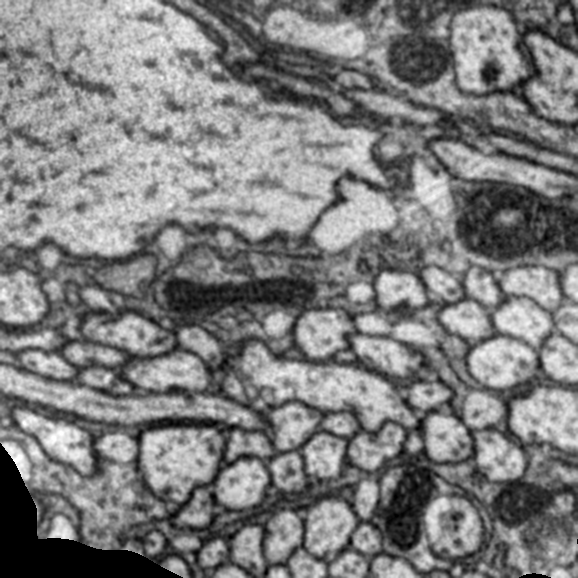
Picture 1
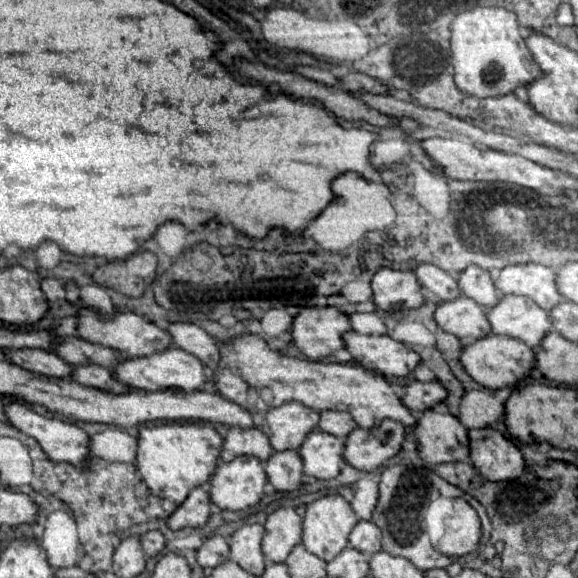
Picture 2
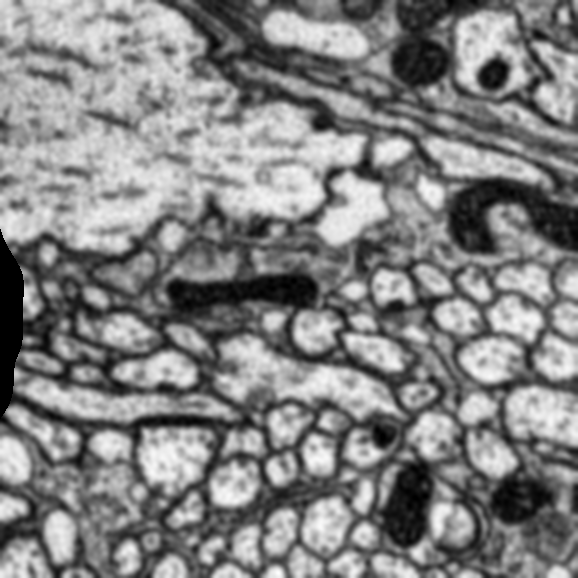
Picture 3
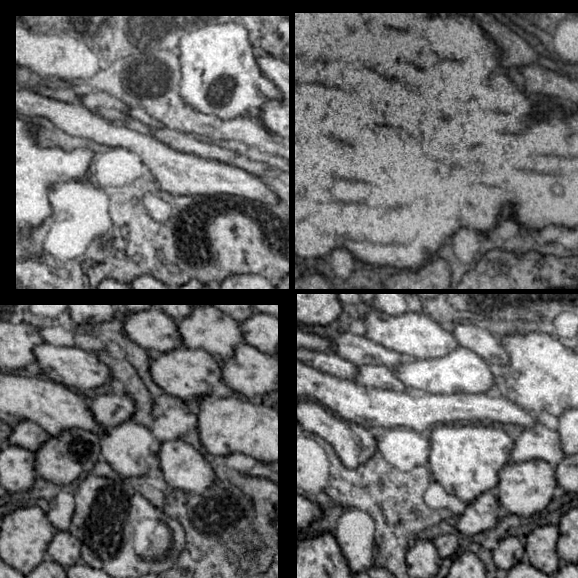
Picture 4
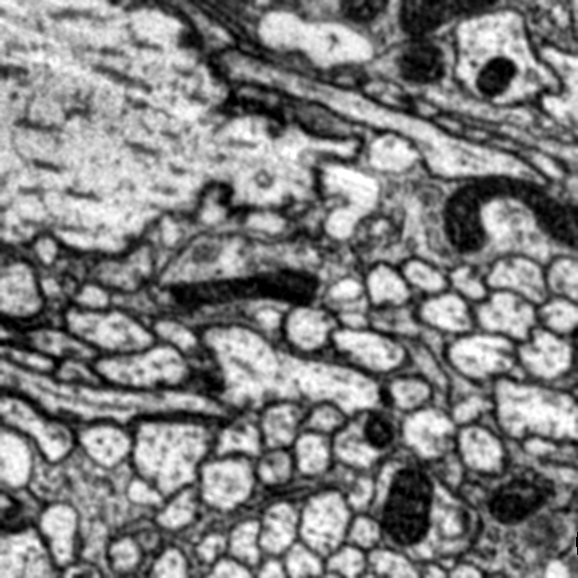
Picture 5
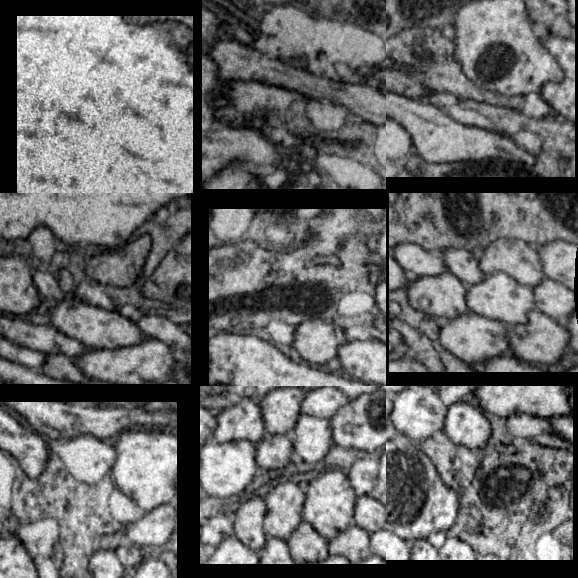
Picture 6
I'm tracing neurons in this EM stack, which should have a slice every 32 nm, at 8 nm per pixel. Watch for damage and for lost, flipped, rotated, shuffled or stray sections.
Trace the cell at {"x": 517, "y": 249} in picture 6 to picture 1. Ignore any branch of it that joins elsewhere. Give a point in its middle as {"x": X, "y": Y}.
{"x": 542, "y": 284}

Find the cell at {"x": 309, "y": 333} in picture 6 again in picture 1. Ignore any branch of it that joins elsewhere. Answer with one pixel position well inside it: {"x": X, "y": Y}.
{"x": 320, "y": 333}

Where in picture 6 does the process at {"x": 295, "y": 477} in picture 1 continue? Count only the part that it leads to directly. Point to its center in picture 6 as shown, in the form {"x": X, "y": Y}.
{"x": 275, "y": 452}

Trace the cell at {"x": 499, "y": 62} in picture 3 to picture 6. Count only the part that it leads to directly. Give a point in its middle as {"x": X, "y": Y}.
{"x": 496, "y": 48}

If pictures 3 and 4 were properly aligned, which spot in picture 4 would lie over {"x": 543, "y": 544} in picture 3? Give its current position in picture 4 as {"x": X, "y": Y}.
{"x": 242, "y": 559}

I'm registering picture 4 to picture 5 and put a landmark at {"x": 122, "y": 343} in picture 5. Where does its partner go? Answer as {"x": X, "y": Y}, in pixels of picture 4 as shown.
{"x": 418, "y": 347}

